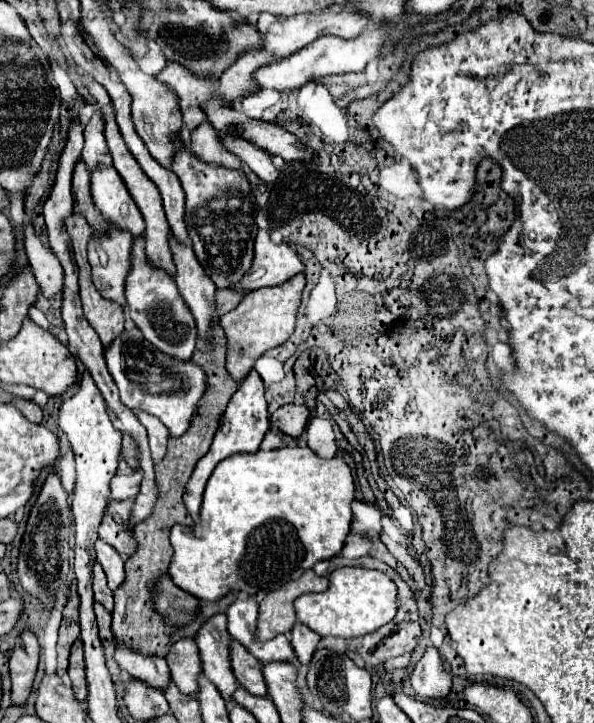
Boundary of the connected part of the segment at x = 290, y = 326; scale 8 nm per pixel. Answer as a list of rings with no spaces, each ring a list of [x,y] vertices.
[[[297,274],[281,286],[259,288],[255,292],[249,292],[235,310],[219,318],[229,340],[227,370],[235,380],[243,380],[247,372],[253,368],[255,360],[263,356],[267,350],[273,350],[291,338],[297,324],[303,288],[305,288],[305,274]]]

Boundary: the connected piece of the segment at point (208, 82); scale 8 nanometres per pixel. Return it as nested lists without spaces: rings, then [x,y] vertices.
[[[169,62],[165,70],[157,76],[157,80],[173,88],[175,96],[179,98],[183,124],[189,130],[195,130],[199,124],[205,122],[205,112],[199,108],[199,104],[213,96],[211,94],[213,78],[197,78],[195,74],[189,74],[185,66],[177,66],[177,62]]]

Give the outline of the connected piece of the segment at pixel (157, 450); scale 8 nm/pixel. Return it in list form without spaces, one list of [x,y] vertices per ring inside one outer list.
[[[135,412],[139,422],[147,428],[149,432],[149,446],[151,446],[151,454],[153,454],[153,460],[159,462],[163,456],[165,456],[165,446],[167,446],[167,438],[169,438],[169,432],[165,428],[165,424],[161,424],[159,418],[147,414],[147,412]]]

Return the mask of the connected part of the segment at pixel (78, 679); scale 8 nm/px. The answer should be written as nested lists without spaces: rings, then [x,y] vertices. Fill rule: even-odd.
[[[75,640],[69,656],[69,678],[73,682],[73,692],[77,700],[87,698],[87,686],[85,686],[85,662],[83,662],[83,642]]]

